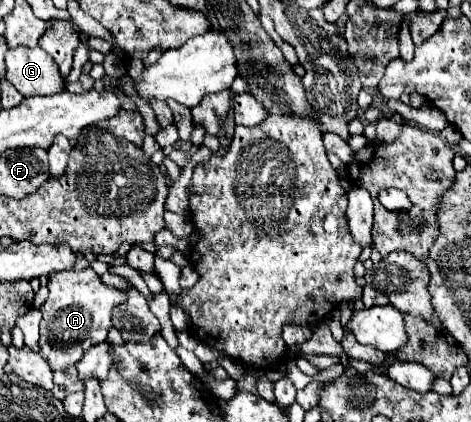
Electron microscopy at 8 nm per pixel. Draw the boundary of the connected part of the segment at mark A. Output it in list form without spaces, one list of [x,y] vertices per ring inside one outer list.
[[[92,268],[54,272],[48,276],[50,296],[42,304],[42,338],[40,354],[52,370],[76,364],[90,344],[100,344],[112,328],[112,308],[126,302],[126,294],[106,286]]]

